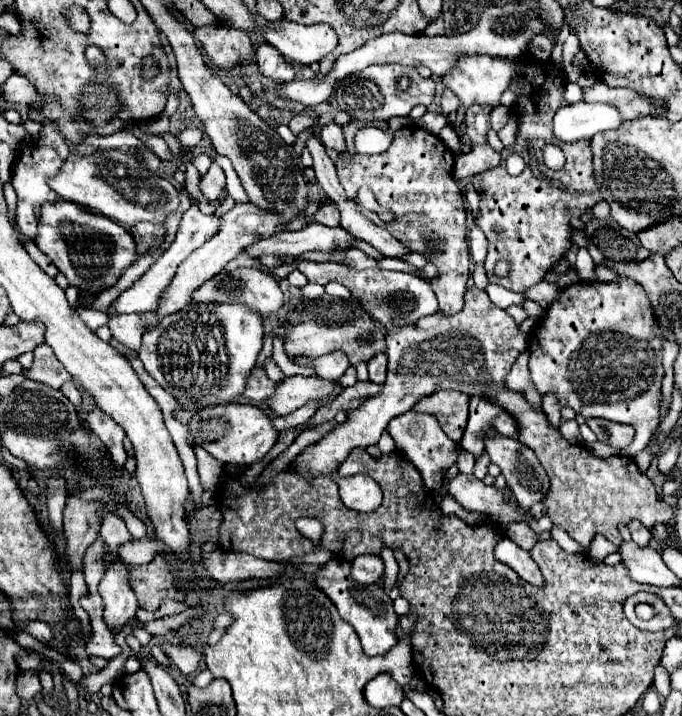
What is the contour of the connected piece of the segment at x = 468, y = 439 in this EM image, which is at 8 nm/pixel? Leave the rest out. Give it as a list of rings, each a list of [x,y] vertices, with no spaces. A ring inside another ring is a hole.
[[[471,397],[469,423],[461,439],[461,449],[469,451],[473,457],[481,457],[485,453],[485,437],[489,429],[505,437],[517,437],[517,421],[513,421],[507,411],[499,409],[487,399]]]

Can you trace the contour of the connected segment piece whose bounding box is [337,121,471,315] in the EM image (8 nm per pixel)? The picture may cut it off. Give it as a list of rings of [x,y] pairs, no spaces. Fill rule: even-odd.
[[[351,121],[347,125],[343,125],[343,135],[345,135],[345,141],[347,141],[347,157],[339,155],[339,161],[337,161],[337,175],[339,175],[339,181],[347,193],[349,199],[355,199],[357,197],[357,191],[361,187],[369,187],[377,199],[379,205],[385,205],[389,209],[395,211],[397,219],[393,223],[383,223],[379,219],[373,219],[375,215],[369,215],[367,217],[371,221],[375,221],[377,225],[383,225],[397,241],[401,241],[409,253],[421,253],[425,255],[427,261],[431,261],[435,267],[437,267],[437,279],[431,281],[431,287],[439,299],[439,313],[443,315],[455,315],[459,313],[459,309],[463,307],[463,293],[465,293],[465,285],[467,285],[467,279],[469,279],[469,245],[467,245],[467,217],[465,217],[465,207],[463,207],[463,193],[461,189],[457,187],[457,183],[453,181],[453,165],[455,165],[455,153],[447,149],[447,145],[433,133],[429,131],[423,131],[415,125],[409,125],[409,127],[403,127],[399,131],[393,133],[393,143],[391,147],[381,153],[381,155],[359,155],[355,153],[355,147],[353,147],[353,137],[359,129],[363,127],[377,127],[381,131],[389,131],[389,125],[385,121]]]

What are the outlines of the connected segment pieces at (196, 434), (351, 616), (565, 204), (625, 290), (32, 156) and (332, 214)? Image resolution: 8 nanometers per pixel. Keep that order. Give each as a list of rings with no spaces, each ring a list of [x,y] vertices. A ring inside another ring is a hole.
[[[227,403],[227,405],[215,405],[215,407],[205,407],[199,409],[191,421],[189,421],[189,445],[201,445],[211,457],[217,461],[229,465],[253,465],[259,459],[265,457],[265,453],[275,445],[277,441],[277,431],[273,429],[271,417],[255,407],[255,405],[237,405],[237,403]]]
[[[337,557],[329,559],[317,571],[315,585],[323,593],[327,593],[327,597],[337,607],[341,619],[347,621],[355,629],[365,655],[369,655],[369,657],[385,655],[389,651],[389,647],[393,647],[397,643],[397,637],[395,637],[397,615],[393,611],[393,603],[391,603],[389,595],[379,585],[357,585],[351,577],[351,565],[347,561],[337,559]]]
[[[531,55],[521,59],[521,65],[517,65],[517,77],[511,81],[511,85],[515,85],[519,91],[519,97],[515,101],[515,143],[511,147],[505,147],[501,157],[505,159],[507,153],[523,155],[525,171],[517,177],[511,177],[505,171],[505,161],[501,161],[497,169],[481,173],[481,203],[475,223],[489,239],[485,269],[489,283],[497,283],[515,293],[525,293],[529,287],[543,281],[545,273],[551,271],[553,265],[571,249],[571,219],[603,201],[601,189],[593,177],[593,153],[589,149],[589,139],[563,143],[553,137],[553,113],[569,105],[563,97],[565,83],[567,81],[561,69],[555,69],[549,63],[539,63]],[[545,143],[553,143],[563,149],[567,157],[565,169],[551,171],[545,167],[541,151]],[[493,225],[499,225],[501,233],[495,233]],[[501,259],[509,263],[507,277],[495,277],[493,269]]]
[[[619,277],[617,283],[577,283],[563,289],[559,301],[555,301],[545,317],[537,323],[529,343],[529,373],[539,393],[555,393],[563,407],[571,407],[575,413],[589,417],[601,417],[635,427],[629,455],[635,457],[643,451],[659,427],[659,403],[661,403],[661,341],[663,333],[655,321],[645,289],[627,277]]]
[[[25,145],[19,151],[19,159],[13,167],[11,173],[11,185],[17,193],[17,227],[29,237],[33,239],[37,235],[37,221],[39,221],[39,209],[43,203],[47,201],[57,201],[59,195],[55,191],[51,191],[51,187],[47,185],[47,177],[57,175],[61,167],[61,159],[59,155],[51,149],[51,147],[35,147],[35,145]]]
[[[321,205],[311,218],[313,222],[327,225],[327,227],[337,227],[339,225],[339,213],[333,205]]]

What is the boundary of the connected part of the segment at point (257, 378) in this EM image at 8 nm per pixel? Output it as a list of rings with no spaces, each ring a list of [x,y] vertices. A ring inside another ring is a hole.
[[[253,369],[253,373],[249,373],[243,397],[251,399],[253,403],[263,403],[269,395],[273,395],[273,391],[275,383],[265,375],[265,369]]]

